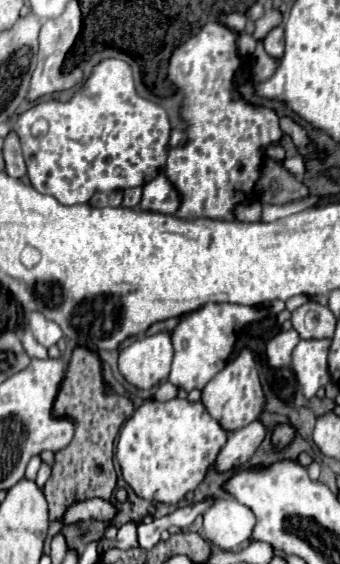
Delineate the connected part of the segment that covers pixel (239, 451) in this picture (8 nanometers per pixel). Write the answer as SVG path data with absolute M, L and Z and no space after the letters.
M254 420L244 428L230 432L226 446L220 450L220 456L216 458L218 470L226 472L244 466L250 460L250 456L258 450L258 446L264 442L268 432L268 426L260 420Z

